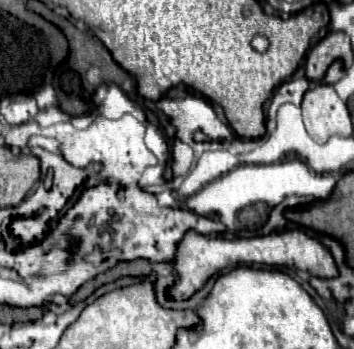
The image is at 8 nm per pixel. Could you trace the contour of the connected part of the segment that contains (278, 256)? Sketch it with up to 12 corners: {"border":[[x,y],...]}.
{"border":[[188,230],[172,266],[186,300],[234,264],[338,274],[330,250],[302,230],[208,238]]}

